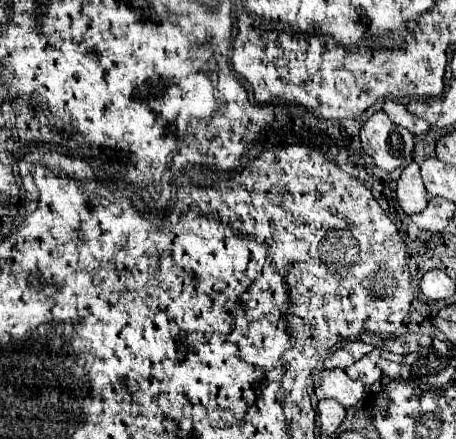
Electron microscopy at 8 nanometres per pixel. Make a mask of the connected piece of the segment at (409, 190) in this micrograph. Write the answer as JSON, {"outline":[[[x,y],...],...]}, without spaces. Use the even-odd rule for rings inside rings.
{"outline":[[[416,162],[408,164],[400,178],[398,178],[398,190],[396,190],[396,198],[402,206],[402,210],[406,214],[414,214],[424,210],[426,206],[426,190],[420,178],[420,168]]]}

